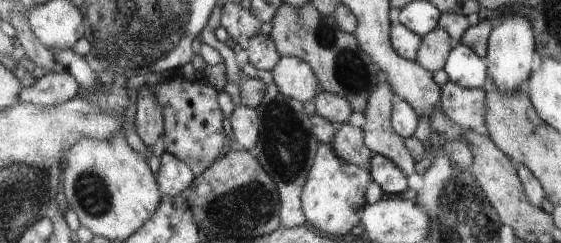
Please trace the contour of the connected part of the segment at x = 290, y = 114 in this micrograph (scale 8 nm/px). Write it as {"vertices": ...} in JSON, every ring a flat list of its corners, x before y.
{"vertices":[[272,82,266,87,266,93,259,107,256,108,259,119,259,138,251,152,257,162,264,167,267,173,281,193,280,219,281,227,300,227,306,224,301,208,300,196,306,183,306,178,317,149,320,144,313,137,312,128,308,117,303,110,303,104,299,101,284,97]]}

